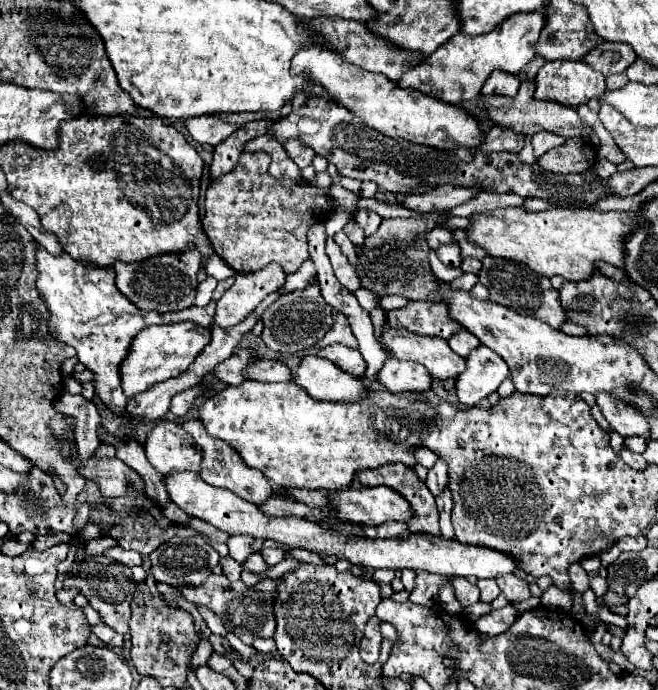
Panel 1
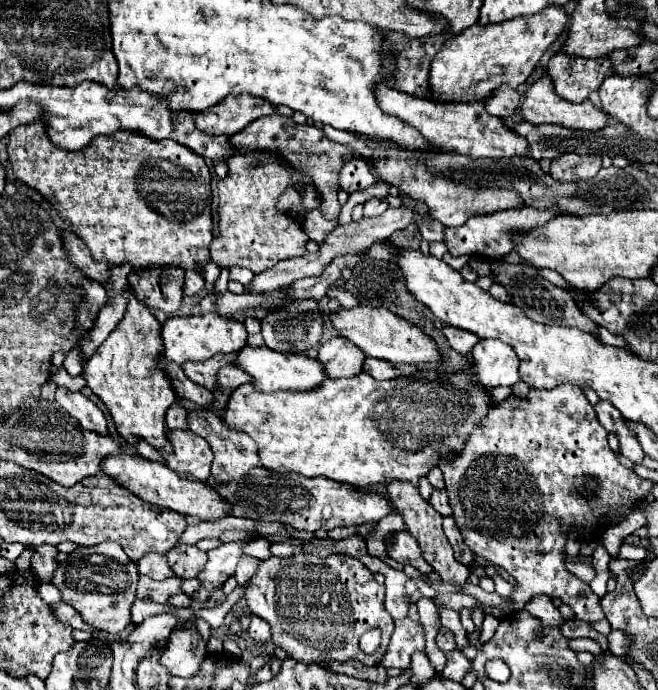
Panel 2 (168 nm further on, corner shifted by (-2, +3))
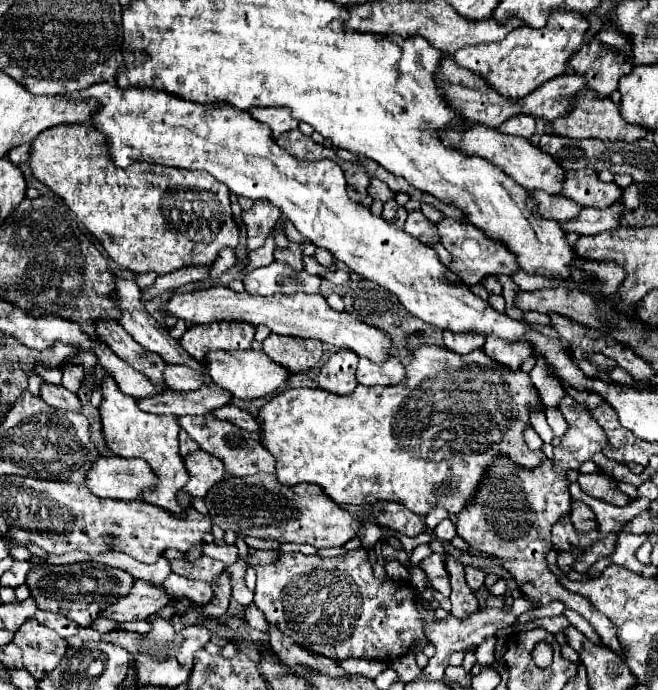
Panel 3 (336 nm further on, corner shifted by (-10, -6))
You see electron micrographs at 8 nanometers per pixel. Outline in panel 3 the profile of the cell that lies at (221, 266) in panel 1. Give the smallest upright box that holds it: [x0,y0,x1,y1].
[243,262,321,296]

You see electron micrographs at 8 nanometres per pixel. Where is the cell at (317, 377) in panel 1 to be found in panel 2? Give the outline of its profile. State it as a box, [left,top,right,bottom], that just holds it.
[235,345,327,393]

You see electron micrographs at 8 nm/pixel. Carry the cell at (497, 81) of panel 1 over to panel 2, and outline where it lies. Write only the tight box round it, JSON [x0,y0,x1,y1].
[485,85,521,117]

